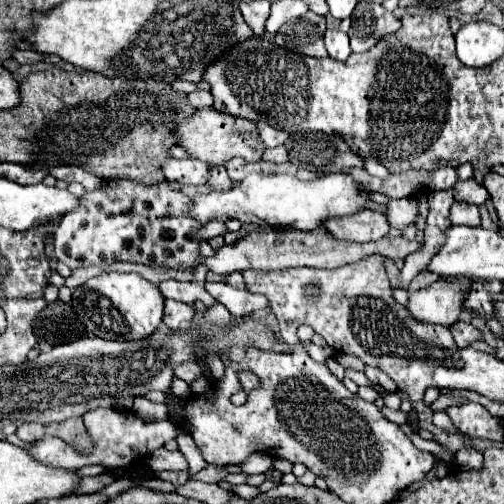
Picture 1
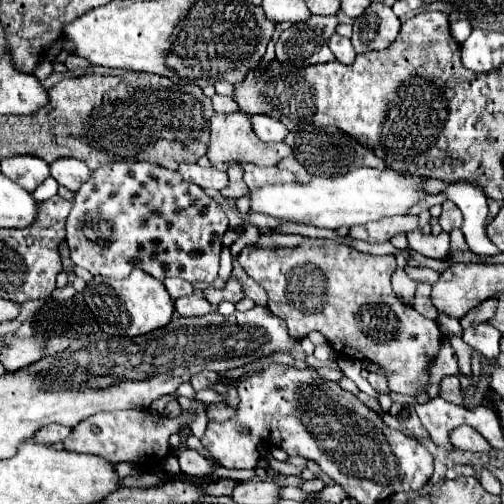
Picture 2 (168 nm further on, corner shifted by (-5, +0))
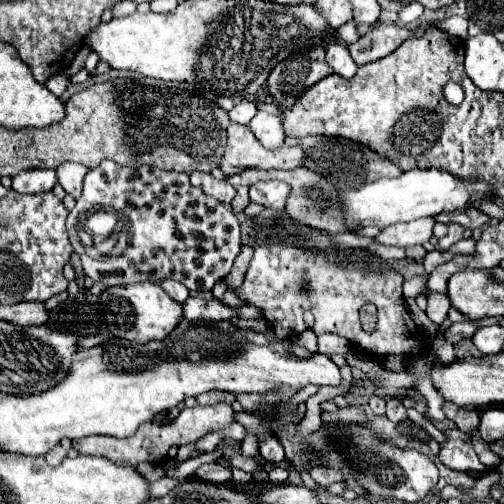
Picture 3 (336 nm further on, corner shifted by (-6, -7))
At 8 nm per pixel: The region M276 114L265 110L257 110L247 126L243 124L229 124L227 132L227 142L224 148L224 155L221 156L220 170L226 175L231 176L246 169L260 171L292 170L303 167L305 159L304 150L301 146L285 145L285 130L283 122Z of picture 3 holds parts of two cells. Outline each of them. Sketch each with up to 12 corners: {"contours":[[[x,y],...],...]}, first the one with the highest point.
{"contours":[[[257,110],[248,126],[268,150],[285,145],[283,122]],[[231,123],[219,165],[226,176],[246,169],[303,167],[301,146],[268,150],[250,127]]]}

